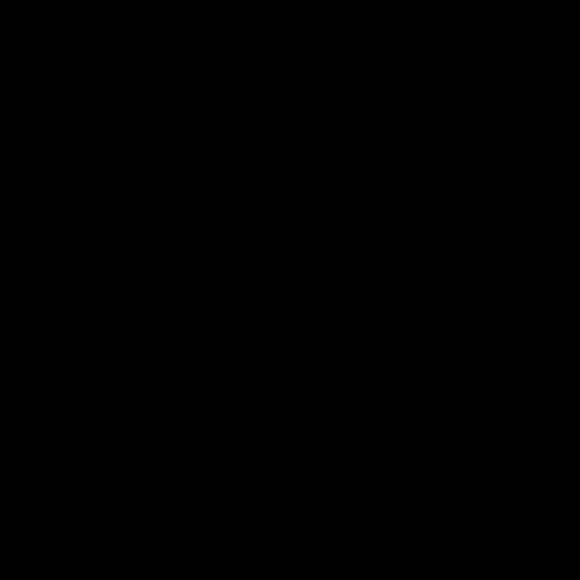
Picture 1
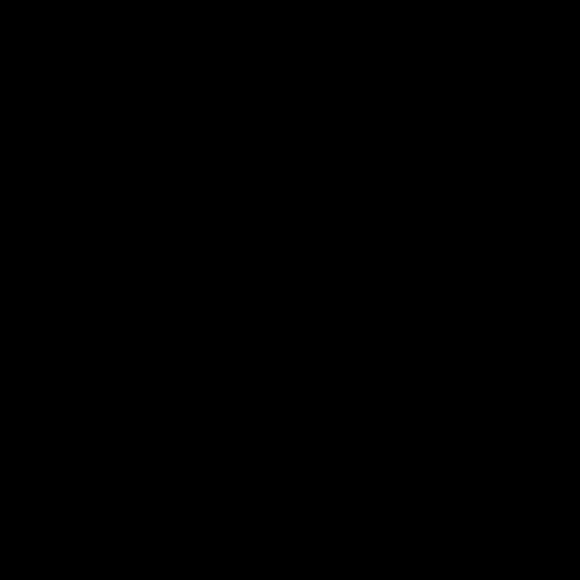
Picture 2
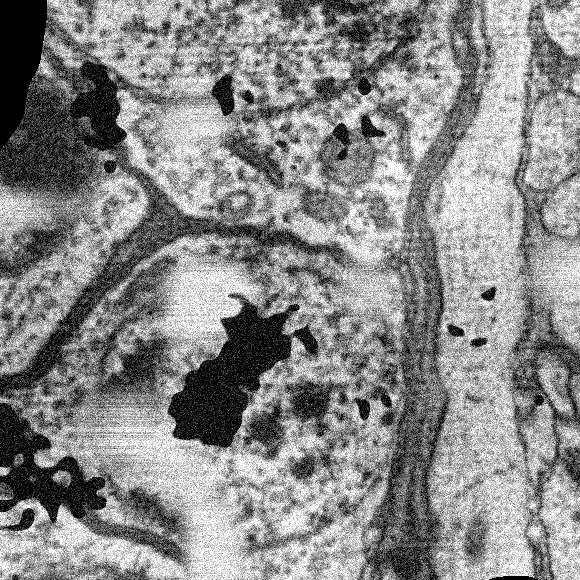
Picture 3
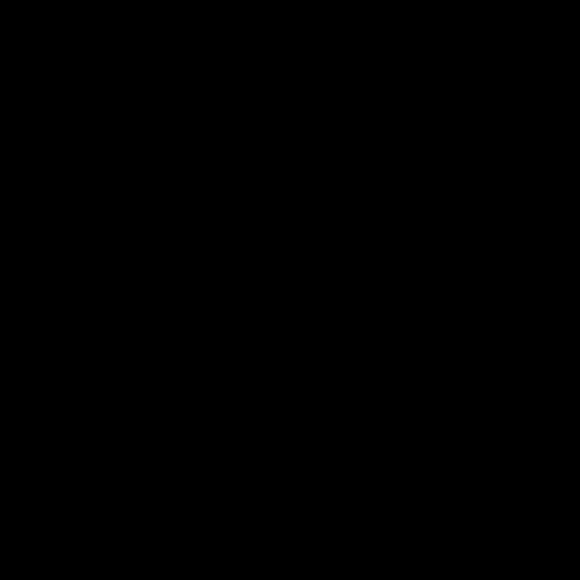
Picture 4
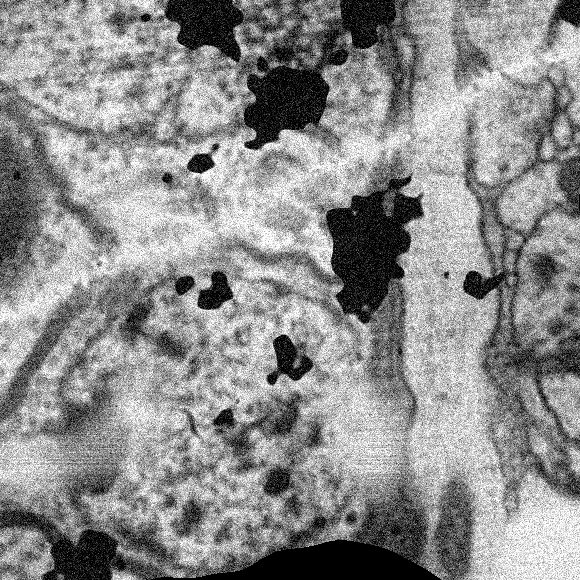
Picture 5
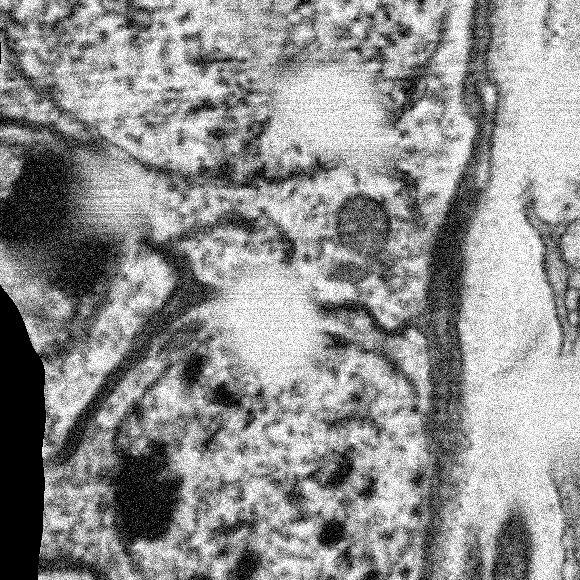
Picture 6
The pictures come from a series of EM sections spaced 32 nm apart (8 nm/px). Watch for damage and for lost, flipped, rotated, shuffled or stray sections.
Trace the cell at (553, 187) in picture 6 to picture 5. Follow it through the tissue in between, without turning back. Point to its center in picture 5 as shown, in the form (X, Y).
(512, 121)

